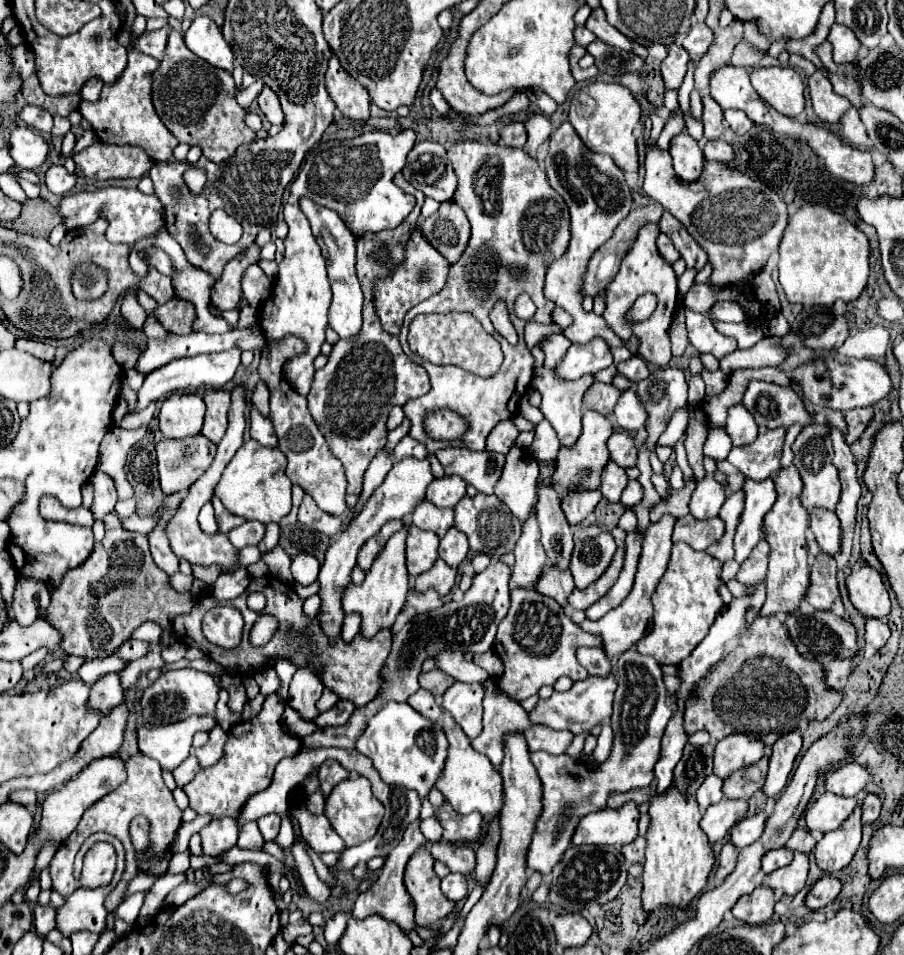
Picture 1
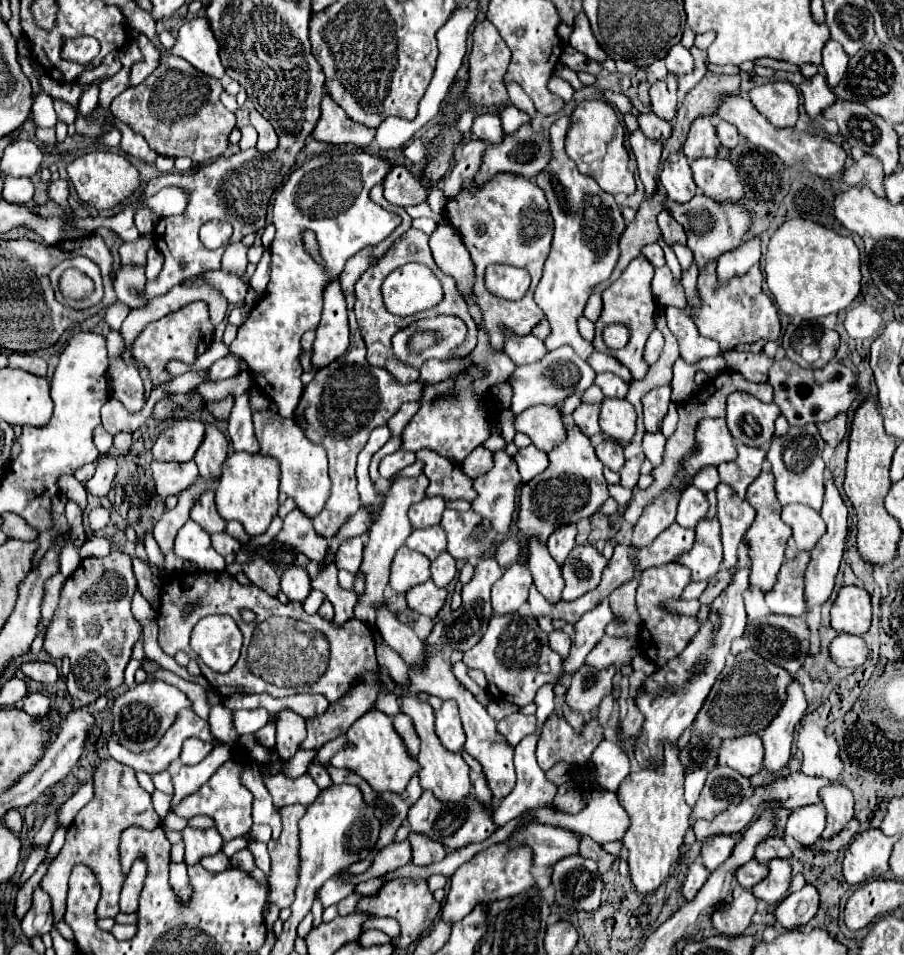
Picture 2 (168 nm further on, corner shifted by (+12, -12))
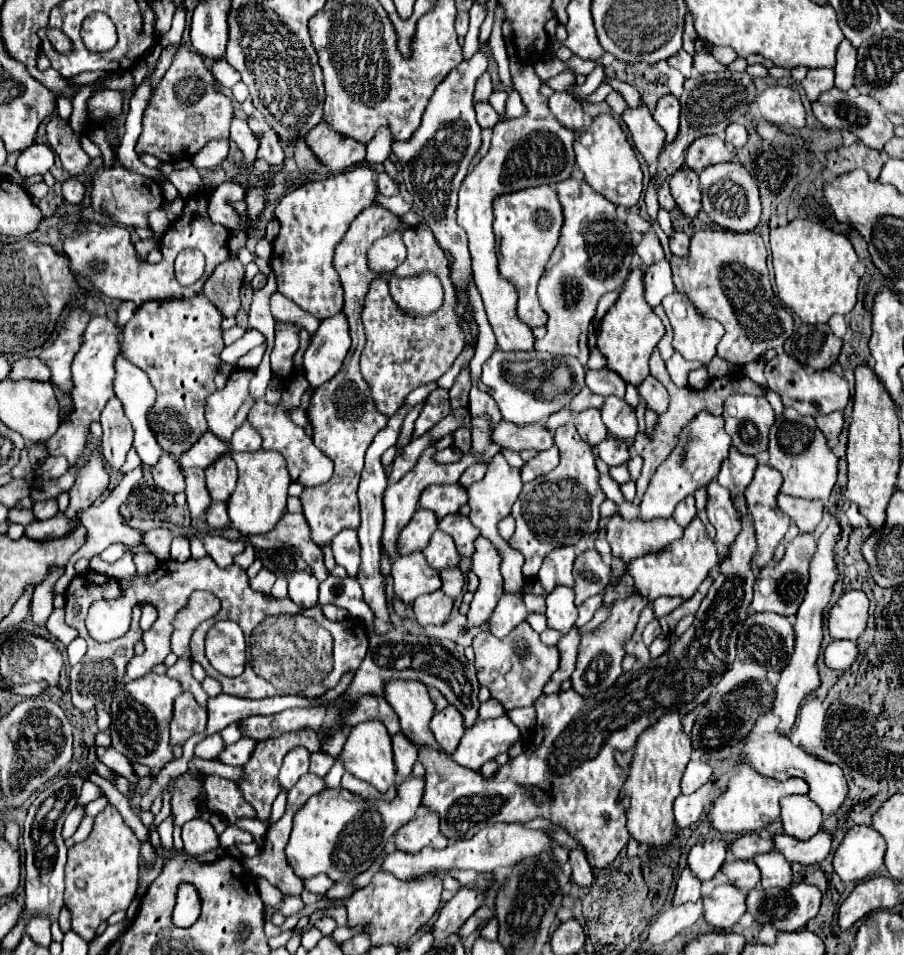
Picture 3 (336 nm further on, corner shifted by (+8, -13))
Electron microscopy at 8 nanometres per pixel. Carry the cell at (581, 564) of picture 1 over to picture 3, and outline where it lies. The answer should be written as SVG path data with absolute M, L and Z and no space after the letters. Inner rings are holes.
M588 549L580 553L574 561L574 593L576 605L586 601L592 595L604 593L610 583L610 567L602 561L596 549Z

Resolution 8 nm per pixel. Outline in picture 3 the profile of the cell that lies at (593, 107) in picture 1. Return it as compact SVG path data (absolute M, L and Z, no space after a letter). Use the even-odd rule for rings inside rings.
M600 113L592 119L590 131L594 133L592 147L582 147L580 143L574 143L576 163L582 169L588 185L592 189L596 189L596 193L610 199L614 205L634 207L642 195L642 169L636 159L636 153L632 151L630 143L626 141L626 135L624 135L620 123L612 115Z

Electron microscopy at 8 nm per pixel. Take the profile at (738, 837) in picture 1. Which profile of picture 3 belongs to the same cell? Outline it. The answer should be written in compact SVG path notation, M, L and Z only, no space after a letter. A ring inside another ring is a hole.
M710 839L696 843L688 853L688 867L694 871L698 879L702 881L712 879L720 871L726 851L728 843L724 839Z

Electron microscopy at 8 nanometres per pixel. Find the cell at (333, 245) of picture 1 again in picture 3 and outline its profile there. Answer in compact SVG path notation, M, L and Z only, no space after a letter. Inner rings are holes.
M344 311L336 317L320 321L316 335L312 337L304 353L304 371L312 387L320 387L332 379L350 349L350 329Z

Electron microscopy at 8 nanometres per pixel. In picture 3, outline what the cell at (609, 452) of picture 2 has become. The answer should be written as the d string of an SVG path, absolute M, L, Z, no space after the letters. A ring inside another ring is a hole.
M604 439L600 445L596 445L598 457L608 463L610 467L614 465L622 465L628 461L628 445L622 439Z

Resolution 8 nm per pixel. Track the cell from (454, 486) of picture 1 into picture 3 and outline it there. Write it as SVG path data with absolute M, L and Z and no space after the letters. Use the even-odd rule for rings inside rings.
M418 509L414 513L412 521L400 533L398 553L400 555L408 555L412 551L422 551L428 545L432 533L436 529L438 529L438 517L436 517L436 513L432 513L428 509Z

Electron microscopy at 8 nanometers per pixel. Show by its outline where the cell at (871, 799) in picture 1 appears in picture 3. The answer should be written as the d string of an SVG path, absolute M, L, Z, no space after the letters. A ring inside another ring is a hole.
M820 829L816 837L808 841L796 841L794 837L788 837L788 835L776 835L774 845L776 845L776 851L782 853L790 863L796 861L802 865L814 865L828 857L832 849L832 839L834 839L832 833L828 833L826 829Z

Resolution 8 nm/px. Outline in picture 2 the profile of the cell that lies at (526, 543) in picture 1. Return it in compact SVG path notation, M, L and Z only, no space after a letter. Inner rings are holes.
M514 562L504 570L504 576L492 586L492 610L498 616L514 614L528 598L528 588L532 584L532 576L528 566Z

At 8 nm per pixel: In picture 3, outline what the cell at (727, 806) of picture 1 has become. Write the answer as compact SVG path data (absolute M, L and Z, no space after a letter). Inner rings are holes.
M740 763L740 773L728 781L726 791L716 799L710 809L712 827L720 833L752 833L768 827L776 819L780 819L780 799L788 795L808 795L808 783L792 777L788 781L776 781L758 775L750 765Z

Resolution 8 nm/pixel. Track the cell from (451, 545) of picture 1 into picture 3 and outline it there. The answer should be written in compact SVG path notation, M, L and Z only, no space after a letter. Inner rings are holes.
M458 567L442 569L440 571L440 579L442 579L442 591L448 597L456 599L462 593L462 589L464 589L464 575L462 575L462 571Z

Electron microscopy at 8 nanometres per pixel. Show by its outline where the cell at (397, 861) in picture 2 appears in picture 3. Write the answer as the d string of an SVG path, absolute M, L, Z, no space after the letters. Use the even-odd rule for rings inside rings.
M318 875L318 877L312 877L312 879L304 881L304 889L312 891L312 893L326 893L334 885L336 885L336 881L332 881L328 875Z

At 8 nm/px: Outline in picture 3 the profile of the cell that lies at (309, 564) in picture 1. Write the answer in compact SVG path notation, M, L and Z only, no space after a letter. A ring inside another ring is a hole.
M296 571L288 581L288 597L302 609L314 607L318 603L318 581L312 573Z

